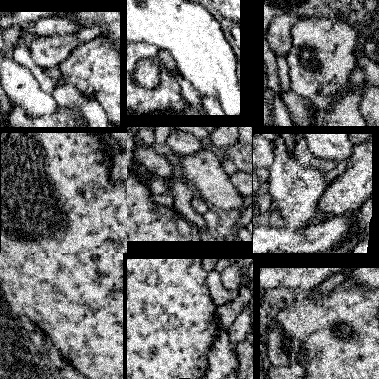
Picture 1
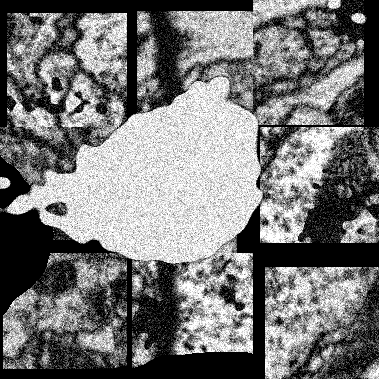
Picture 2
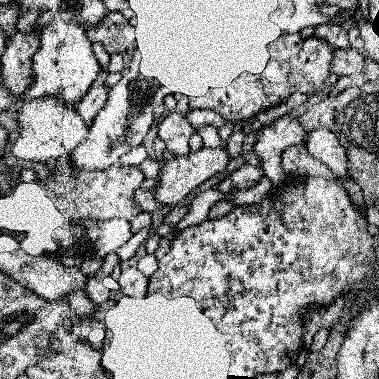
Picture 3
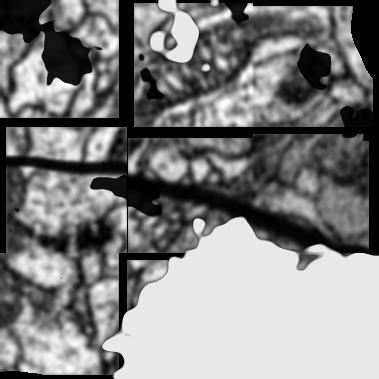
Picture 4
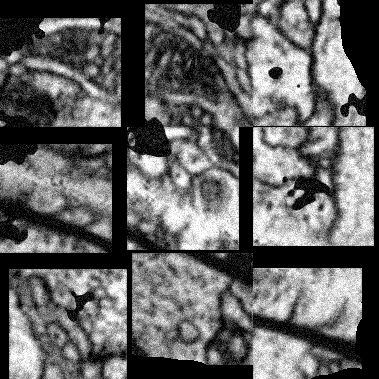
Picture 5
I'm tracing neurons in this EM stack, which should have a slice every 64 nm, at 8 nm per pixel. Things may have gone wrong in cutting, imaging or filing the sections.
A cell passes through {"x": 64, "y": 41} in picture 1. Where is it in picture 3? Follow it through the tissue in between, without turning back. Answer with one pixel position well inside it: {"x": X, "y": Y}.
{"x": 345, "y": 63}

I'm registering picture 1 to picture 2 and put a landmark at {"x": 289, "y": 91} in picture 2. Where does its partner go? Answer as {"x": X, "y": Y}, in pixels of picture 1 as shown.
{"x": 66, "y": 106}

